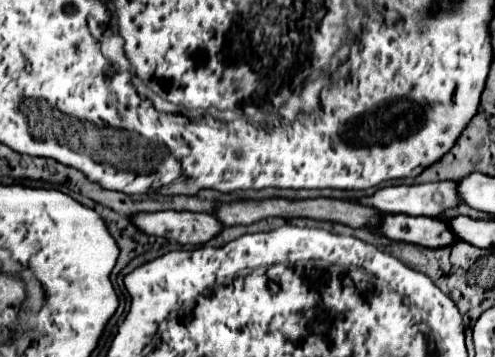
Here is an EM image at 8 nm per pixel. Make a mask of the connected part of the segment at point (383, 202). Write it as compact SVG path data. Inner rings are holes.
M436 181L422 185L394 185L378 189L372 197L362 199L368 207L378 207L382 213L406 213L440 217L446 209L458 207L464 201L452 181Z

